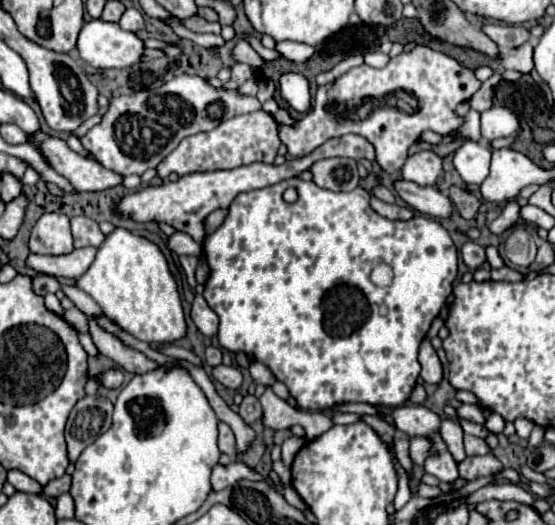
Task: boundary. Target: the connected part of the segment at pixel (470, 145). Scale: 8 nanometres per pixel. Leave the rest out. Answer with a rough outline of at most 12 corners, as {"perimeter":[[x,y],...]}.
{"perimeter":[[464,142],[454,168],[466,184],[480,186],[490,174],[492,150]]}

